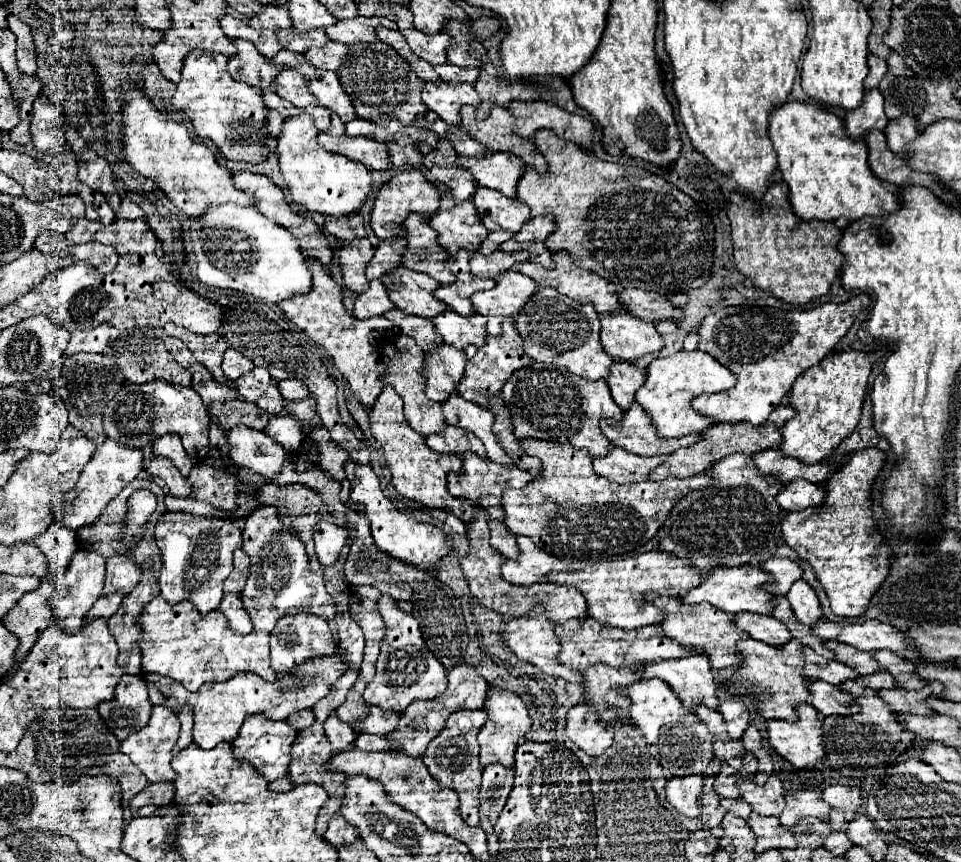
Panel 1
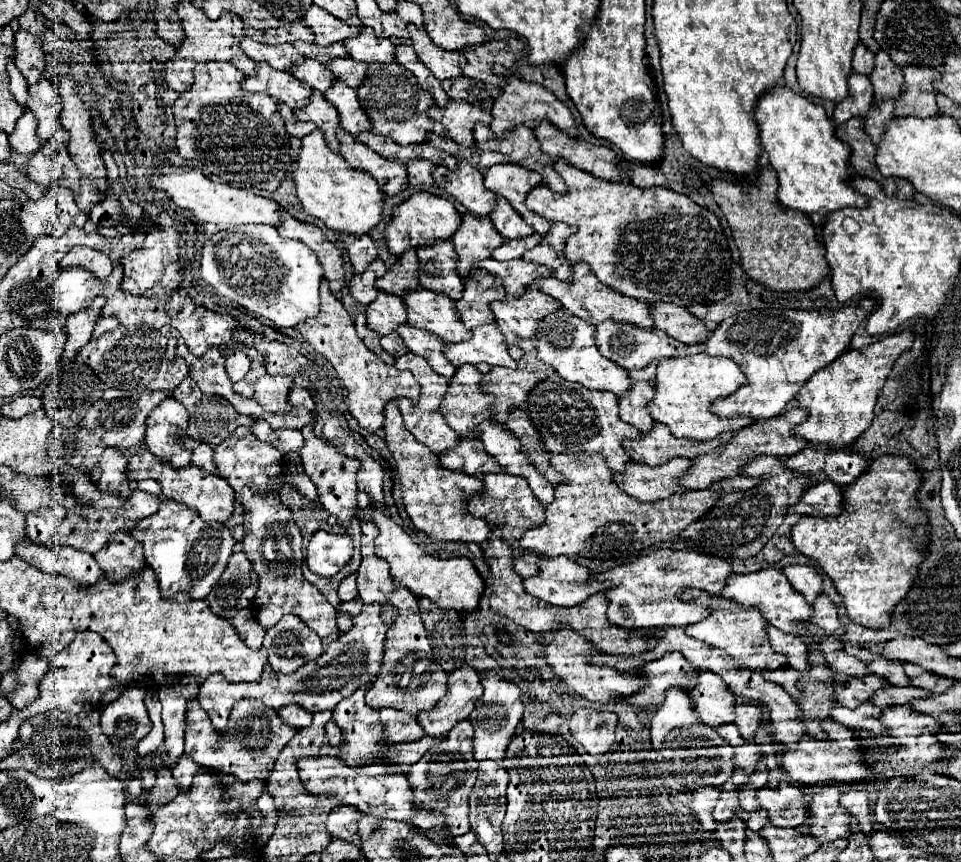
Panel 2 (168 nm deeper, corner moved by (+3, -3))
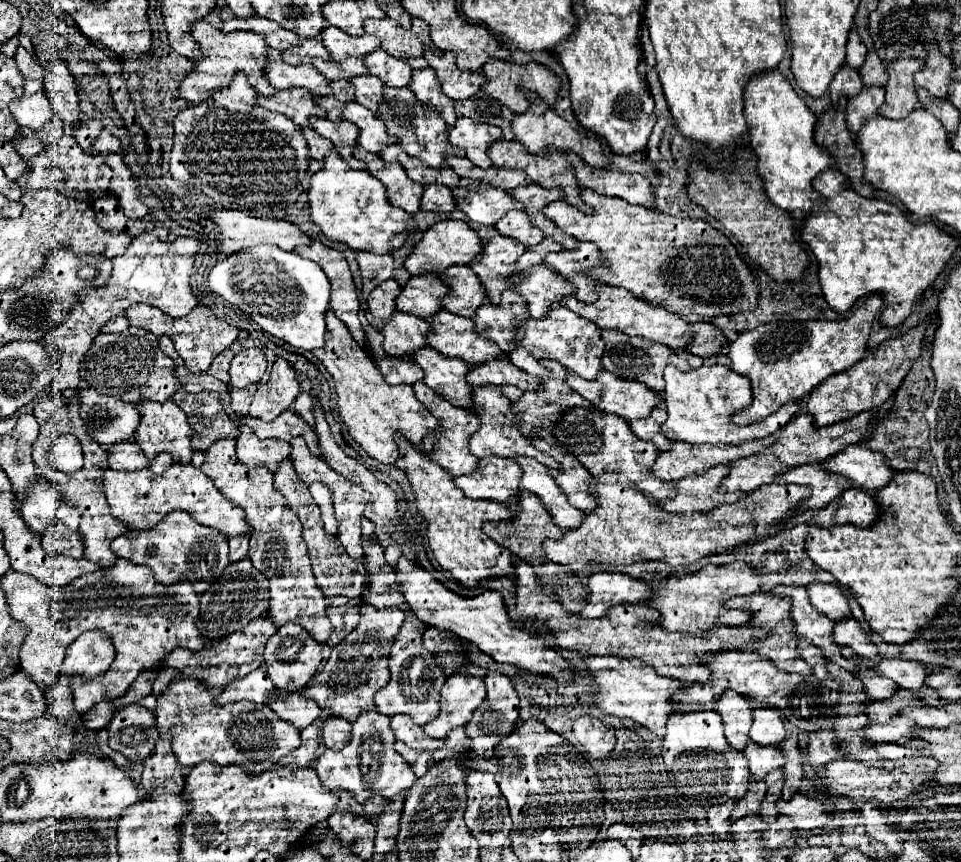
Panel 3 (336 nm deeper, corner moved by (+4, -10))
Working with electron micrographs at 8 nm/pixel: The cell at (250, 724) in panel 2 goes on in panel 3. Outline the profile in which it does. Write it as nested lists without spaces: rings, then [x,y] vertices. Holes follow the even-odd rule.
[[[180,673],[158,695],[156,719],[160,735],[166,733],[166,729],[172,733],[172,749],[182,765],[194,767],[196,763],[212,761],[218,765],[242,765],[258,775],[300,745],[300,731],[282,721],[266,705],[250,709],[250,701],[240,701],[218,707],[214,699],[225,687],[204,685],[202,681]]]

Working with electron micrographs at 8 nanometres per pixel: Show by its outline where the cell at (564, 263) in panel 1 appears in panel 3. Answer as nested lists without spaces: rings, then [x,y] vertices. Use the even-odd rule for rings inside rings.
[[[598,285],[598,301],[588,305],[584,301],[578,301],[576,297],[566,297],[560,301],[560,305],[568,307],[570,311],[578,313],[580,317],[596,323],[600,329],[620,329],[624,331],[626,335],[638,335],[638,337],[644,337],[648,341],[654,341],[654,343],[662,343],[662,345],[668,345],[676,351],[686,351],[688,345],[692,343],[692,329],[690,329],[690,323],[684,321],[680,315],[674,315],[670,311],[666,311],[664,307],[658,307],[658,305],[652,305],[644,299],[638,299],[634,295],[630,295],[628,291],[624,289],[618,289],[618,287],[610,287],[610,285]]]

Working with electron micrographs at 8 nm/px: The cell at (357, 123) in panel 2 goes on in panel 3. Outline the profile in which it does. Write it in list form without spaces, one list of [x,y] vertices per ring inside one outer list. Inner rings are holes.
[[[348,103],[344,107],[344,119],[356,123],[360,127],[360,137],[358,137],[358,147],[370,153],[380,153],[384,147],[398,143],[392,135],[386,133],[386,125],[382,123],[380,117],[376,117],[370,109],[362,107],[360,103]]]

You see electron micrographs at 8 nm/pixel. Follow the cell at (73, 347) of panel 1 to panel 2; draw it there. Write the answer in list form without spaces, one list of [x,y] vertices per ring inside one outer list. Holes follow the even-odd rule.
[[[101,318],[101,320],[97,320],[97,324],[95,324],[95,332],[93,332],[93,338],[99,336],[99,334],[105,334],[105,332],[111,332],[111,330],[115,330],[117,326],[119,326],[119,322],[117,322],[115,318]]]

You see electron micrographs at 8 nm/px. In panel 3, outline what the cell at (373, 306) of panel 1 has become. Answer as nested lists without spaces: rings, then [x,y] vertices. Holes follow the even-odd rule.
[[[394,313],[390,321],[384,325],[384,351],[388,355],[414,355],[422,347],[426,347],[426,331],[430,325],[426,319],[408,315],[408,313]]]

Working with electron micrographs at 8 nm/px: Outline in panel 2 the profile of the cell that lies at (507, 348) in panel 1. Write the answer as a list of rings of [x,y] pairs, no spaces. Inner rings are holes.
[[[519,340],[519,346],[521,346],[521,350],[525,354],[523,354],[521,360],[517,360],[517,368],[499,368],[499,366],[493,366],[491,372],[487,372],[487,374],[481,376],[481,392],[489,394],[493,398],[491,412],[493,412],[493,418],[497,422],[501,422],[501,424],[507,422],[507,412],[511,408],[523,408],[525,406],[527,394],[529,394],[529,390],[537,382],[541,382],[541,380],[545,380],[545,378],[549,378],[553,374],[551,366],[547,366],[541,360],[535,358],[535,344],[531,340]]]

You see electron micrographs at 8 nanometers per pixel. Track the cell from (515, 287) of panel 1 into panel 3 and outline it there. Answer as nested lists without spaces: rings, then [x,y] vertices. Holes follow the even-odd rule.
[[[552,307],[550,313],[544,319],[528,319],[524,325],[524,339],[518,343],[516,351],[510,353],[510,361],[526,373],[546,377],[550,371],[540,363],[540,359],[556,359],[562,365],[566,365],[572,373],[584,377],[584,379],[596,379],[598,371],[602,369],[602,329],[598,329],[594,323],[582,319],[580,315],[572,313],[566,307]]]

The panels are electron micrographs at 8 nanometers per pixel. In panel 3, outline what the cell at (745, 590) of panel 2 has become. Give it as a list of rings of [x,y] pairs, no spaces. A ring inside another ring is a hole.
[[[774,587],[772,595],[776,597],[788,597],[792,599],[792,619],[794,619],[794,631],[804,637],[806,641],[814,643],[816,647],[834,645],[834,637],[830,631],[834,629],[834,621],[826,619],[826,615],[814,611],[808,591],[804,587]]]

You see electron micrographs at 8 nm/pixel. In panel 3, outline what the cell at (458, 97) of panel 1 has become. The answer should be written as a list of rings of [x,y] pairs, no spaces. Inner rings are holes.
[[[460,117],[456,127],[448,131],[448,139],[452,145],[466,151],[466,157],[482,169],[492,167],[492,161],[488,159],[486,151],[492,143],[502,141],[502,129],[490,127],[486,123],[478,123],[468,117]]]

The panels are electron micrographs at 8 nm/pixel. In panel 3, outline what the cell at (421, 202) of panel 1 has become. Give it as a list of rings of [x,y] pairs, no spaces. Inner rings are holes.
[[[440,221],[434,227],[430,227],[422,241],[414,247],[414,251],[406,259],[406,269],[410,275],[422,275],[422,273],[432,273],[432,275],[442,275],[446,273],[448,267],[452,265],[468,265],[474,259],[482,255],[482,239],[474,229],[470,229],[464,221]]]

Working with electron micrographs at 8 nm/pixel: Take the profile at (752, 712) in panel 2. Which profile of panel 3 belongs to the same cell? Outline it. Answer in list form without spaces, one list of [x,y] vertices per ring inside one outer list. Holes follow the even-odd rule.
[[[754,709],[750,739],[758,745],[776,745],[784,741],[784,721],[778,709]]]

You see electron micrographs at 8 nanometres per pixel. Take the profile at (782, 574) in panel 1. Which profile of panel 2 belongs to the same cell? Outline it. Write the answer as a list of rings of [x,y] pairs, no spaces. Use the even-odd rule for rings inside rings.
[[[793,564],[785,566],[781,570],[791,586],[811,604],[819,594],[821,594],[821,574],[813,566],[803,566],[803,564]]]

